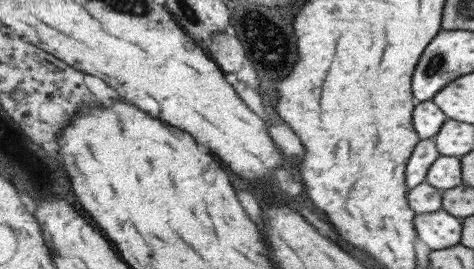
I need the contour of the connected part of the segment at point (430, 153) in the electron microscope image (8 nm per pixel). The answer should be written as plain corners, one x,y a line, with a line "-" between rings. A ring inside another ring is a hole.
433,138
417,141
404,168
404,183
407,190
424,182
427,169
437,159
437,155

